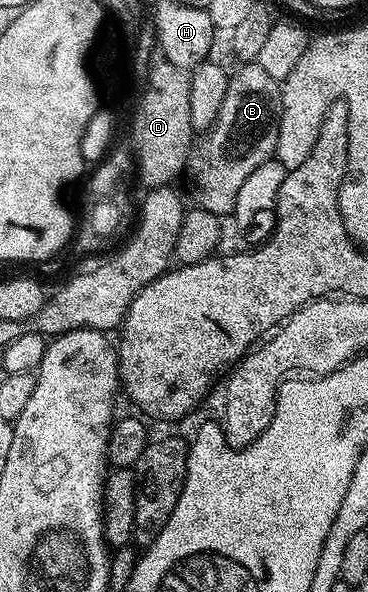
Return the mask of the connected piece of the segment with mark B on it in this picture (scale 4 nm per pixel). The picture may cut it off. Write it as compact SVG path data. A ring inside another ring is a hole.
M246 62L239 68L242 69L231 78L226 88L214 137L206 144L210 164L204 165L198 176L197 203L220 218L233 213L236 194L240 194L240 186L244 186L248 174L275 155L282 117L279 81L268 78L267 72L257 62Z

